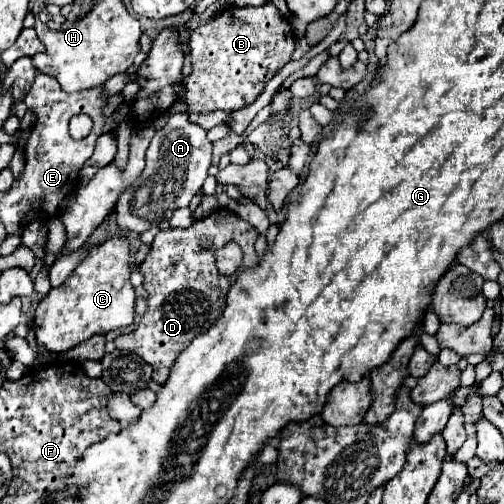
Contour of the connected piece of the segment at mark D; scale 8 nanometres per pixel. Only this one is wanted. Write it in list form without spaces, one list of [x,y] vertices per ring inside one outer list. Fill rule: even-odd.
[[[217,209],[209,217],[195,221],[193,225],[185,229],[165,229],[159,231],[151,243],[151,251],[145,257],[145,261],[139,265],[139,271],[143,273],[145,281],[143,287],[147,291],[147,303],[149,309],[139,321],[137,329],[125,335],[115,337],[115,347],[133,351],[139,357],[143,357],[153,367],[153,381],[161,383],[169,377],[179,353],[201,333],[205,333],[215,321],[221,317],[225,309],[225,297],[229,287],[237,281],[239,273],[245,273],[255,267],[257,253],[253,249],[259,233],[257,229],[241,219],[239,215]],[[207,237],[213,241],[209,249],[201,247],[201,239]],[[229,241],[235,241],[243,251],[243,265],[239,273],[227,277],[221,275],[215,267],[215,253],[227,245]]]

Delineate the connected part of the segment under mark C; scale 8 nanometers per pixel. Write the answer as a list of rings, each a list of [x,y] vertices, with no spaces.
[[[111,237],[95,245],[75,271],[59,285],[51,289],[47,297],[37,305],[33,331],[39,345],[49,351],[67,351],[89,337],[109,333],[117,327],[127,327],[135,321],[137,295],[129,281],[131,275],[131,245],[127,237]]]

